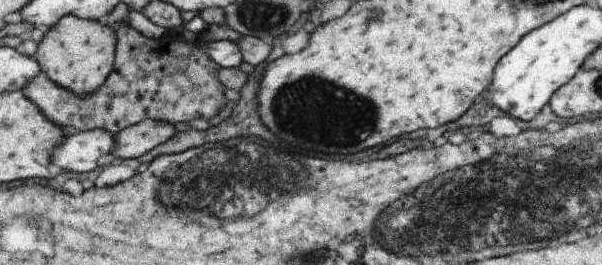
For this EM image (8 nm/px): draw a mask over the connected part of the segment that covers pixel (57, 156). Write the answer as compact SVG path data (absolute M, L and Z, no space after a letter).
M99 128L76 131L52 152L52 163L73 173L95 171L97 159L113 150L114 134L111 132Z

